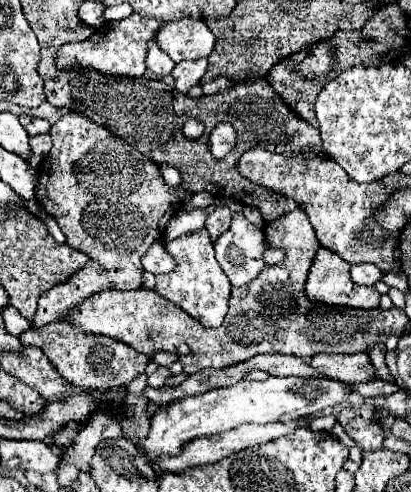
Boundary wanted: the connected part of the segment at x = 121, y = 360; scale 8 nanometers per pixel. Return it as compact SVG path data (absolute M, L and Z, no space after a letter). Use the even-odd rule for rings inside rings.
M58 320L52 324L46 324L44 328L28 328L28 332L20 334L22 346L36 346L40 348L48 360L54 364L56 372L74 384L80 390L110 390L110 388L126 388L138 374L144 372L150 358L136 352L132 346L100 336L84 332L82 328Z

